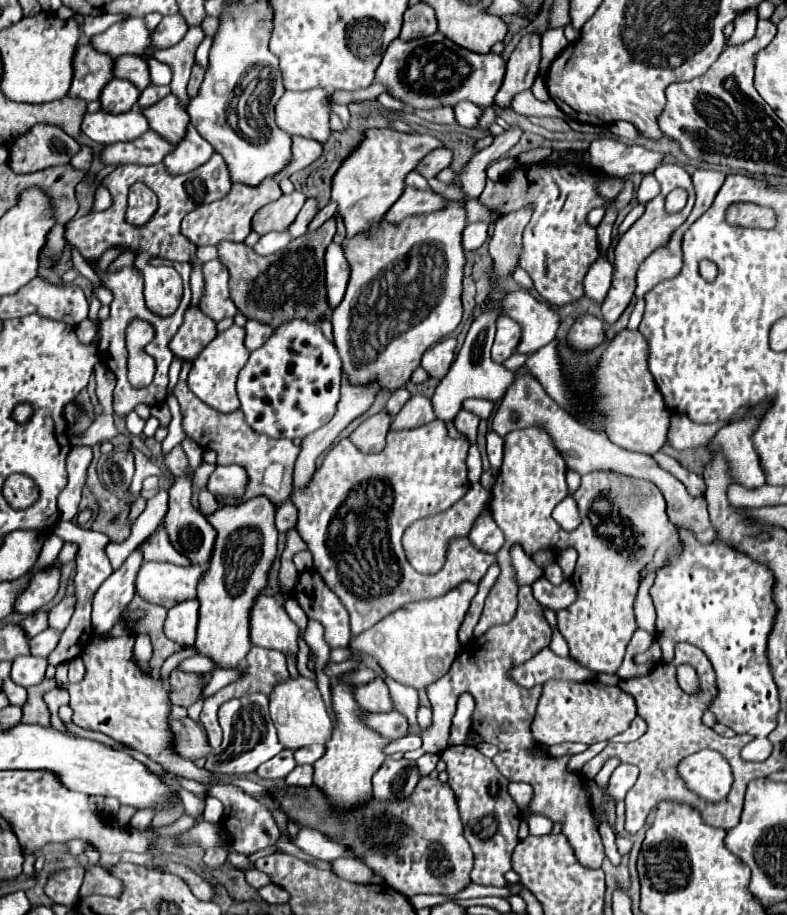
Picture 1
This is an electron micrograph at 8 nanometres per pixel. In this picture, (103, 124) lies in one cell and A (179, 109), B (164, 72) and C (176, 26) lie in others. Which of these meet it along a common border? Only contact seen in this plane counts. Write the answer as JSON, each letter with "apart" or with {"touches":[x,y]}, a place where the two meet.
{"A":{"touches":[146,118]},"B":"apart","C":"apart"}

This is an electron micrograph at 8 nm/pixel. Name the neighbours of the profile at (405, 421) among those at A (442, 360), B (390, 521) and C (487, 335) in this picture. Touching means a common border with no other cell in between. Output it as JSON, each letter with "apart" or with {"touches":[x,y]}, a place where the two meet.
{"A":"apart","B":{"touches":[413,427]},"C":{"touches":[433,409]}}

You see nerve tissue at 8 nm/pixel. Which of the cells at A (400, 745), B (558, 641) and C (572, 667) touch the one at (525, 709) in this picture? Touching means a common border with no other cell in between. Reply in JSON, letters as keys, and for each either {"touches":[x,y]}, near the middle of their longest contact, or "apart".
{"A":{"touches":[421,739]},"B":{"touches":[551,637]},"C":{"touches":[523,663]}}

